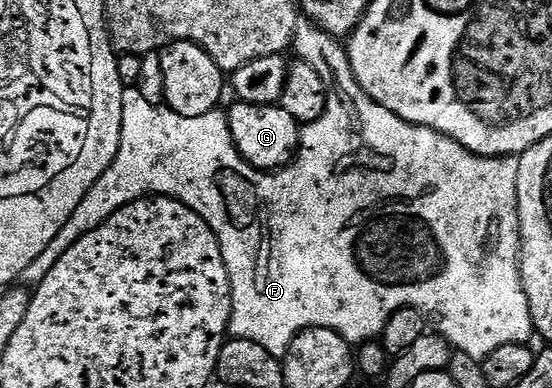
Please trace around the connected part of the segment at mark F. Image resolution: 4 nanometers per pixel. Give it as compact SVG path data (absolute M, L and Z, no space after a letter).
M307 18L297 19L291 51L297 57L316 65L318 71L324 73L324 81L328 87L328 101L322 118L318 118L313 124L306 124L300 130L300 148L296 151L296 158L286 168L279 170L257 170L247 164L240 156L236 143L228 129L228 113L224 110L207 112L198 118L186 118L182 114L173 112L167 106L151 104L142 98L142 94L136 87L125 87L122 94L122 138L118 146L118 154L112 165L105 170L90 186L86 198L78 202L74 214L66 218L66 226L58 230L54 242L42 250L26 266L22 277L23 283L37 286L43 283L46 274L54 270L58 258L74 246L86 234L90 234L100 224L104 224L120 208L127 204L133 204L136 200L145 199L153 194L158 196L170 196L173 200L181 200L188 208L193 208L196 213L210 226L210 230L218 238L222 258L226 262L226 270L232 287L232 317L228 323L228 331L237 340L253 340L258 342L271 356L283 358L288 355L288 347L292 339L299 332L307 328L325 328L337 332L349 345L359 346L365 342L372 342L383 333L388 319L401 310L415 310L425 317L433 316L436 319L435 331L448 341L455 351L470 354L470 358L483 361L498 346L510 346L511 344L528 344L534 336L532 319L530 318L530 306L524 293L524 287L520 281L520 219L518 218L518 166L519 159L514 156L476 156L470 150L466 150L458 142L454 142L448 136L435 132L429 128L423 128L417 124L411 124L398 118L386 106L378 106L362 86L354 78L354 70L350 66L348 49L337 37L329 32L321 30L317 24Z

